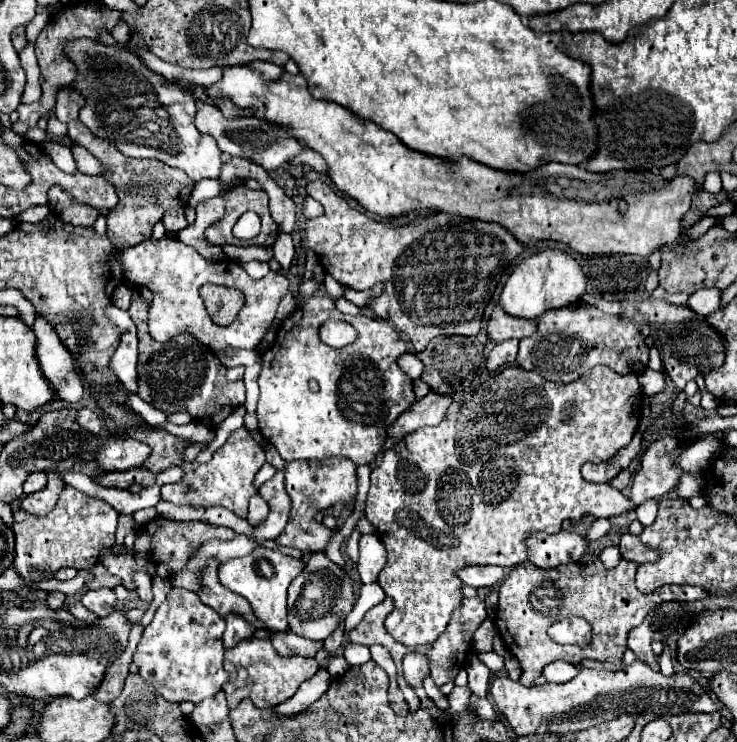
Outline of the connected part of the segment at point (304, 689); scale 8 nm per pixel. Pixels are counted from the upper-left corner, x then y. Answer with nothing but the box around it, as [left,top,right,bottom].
[276,668,331,716]

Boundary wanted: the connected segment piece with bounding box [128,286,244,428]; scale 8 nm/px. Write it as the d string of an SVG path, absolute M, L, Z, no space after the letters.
M144 286L134 288L132 304L128 308L130 318L138 328L138 396L148 400L154 408L164 414L188 412L194 422L206 424L210 428L218 426L230 412L244 404L244 382L228 382L226 366L206 348L202 342L194 340L188 332L170 338L168 342L156 342L148 332L148 308L152 304L152 292Z

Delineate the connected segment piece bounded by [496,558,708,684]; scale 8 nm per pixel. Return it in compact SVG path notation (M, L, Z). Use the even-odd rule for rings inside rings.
M594 558L590 562L572 562L572 564L564 564L564 566L556 566L556 568L538 568L532 564L522 564L518 568L510 568L502 586L498 588L498 614L496 614L496 628L498 634L502 636L502 640L506 642L506 648L510 650L512 656L518 658L522 674L520 674L520 682L522 684L534 684L534 680L542 674L542 668L554 660L566 660L572 664L578 664L584 658L590 660L598 660L598 662L614 662L618 664L622 660L622 654L626 650L626 636L628 632L638 626L646 614L658 606L664 600L680 600L680 602L692 602L692 600L702 600L708 596L708 592L702 586L662 586L660 590L654 590L650 594L642 594L638 592L638 588L634 586L634 574L636 574L638 564L632 560L620 560L620 564L612 570L608 570L600 558ZM568 616L580 616L584 618L590 626L592 626L592 642L582 648L582 646L562 646L556 644L554 640L550 640L548 636L548 628L562 618Z

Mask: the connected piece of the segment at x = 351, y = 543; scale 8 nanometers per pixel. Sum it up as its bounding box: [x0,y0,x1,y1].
[344,529,361,562]

